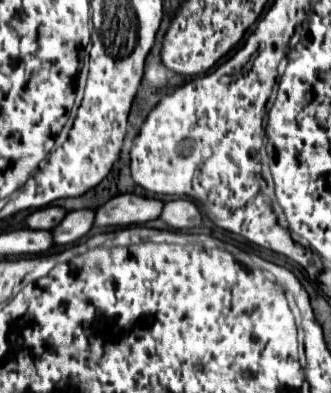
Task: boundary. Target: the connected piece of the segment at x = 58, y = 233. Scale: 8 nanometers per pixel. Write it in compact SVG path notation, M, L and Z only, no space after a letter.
M92 210L68 212L64 220L56 228L52 228L54 246L64 246L64 244L72 244L80 240L84 234L88 234L88 230L92 228L92 222L94 222Z

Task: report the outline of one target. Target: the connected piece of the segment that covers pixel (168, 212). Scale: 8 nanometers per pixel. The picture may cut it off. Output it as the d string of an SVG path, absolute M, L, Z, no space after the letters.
M180 198L164 202L160 220L164 220L174 230L188 230L202 222L202 214L194 202Z

